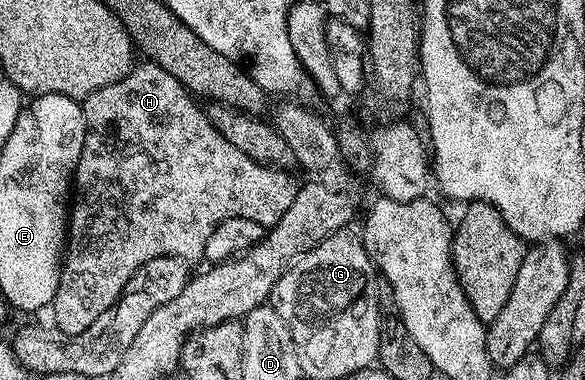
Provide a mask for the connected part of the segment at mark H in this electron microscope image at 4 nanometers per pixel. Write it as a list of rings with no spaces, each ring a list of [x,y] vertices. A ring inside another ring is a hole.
[[[143,59],[132,64],[130,71],[121,80],[93,91],[89,96],[82,98],[81,104],[85,115],[85,143],[81,147],[81,159],[77,163],[73,178],[73,200],[69,205],[69,224],[65,238],[65,256],[59,270],[59,286],[49,306],[50,312],[55,312],[53,325],[61,332],[73,336],[92,326],[93,321],[103,311],[108,311],[115,305],[115,301],[122,296],[126,284],[129,283],[130,277],[142,265],[149,263],[149,259],[179,257],[188,263],[202,262],[209,235],[213,235],[217,226],[225,223],[227,219],[253,219],[253,223],[270,227],[277,224],[281,215],[285,215],[285,211],[289,211],[289,203],[293,196],[290,177],[292,174],[257,163],[249,159],[249,155],[237,151],[237,147],[233,147],[233,143],[226,141],[217,131],[217,127],[213,127],[204,108],[192,94],[188,93],[187,88],[177,83],[177,79],[169,75],[169,71],[161,71],[161,67],[157,67],[151,61]]]

